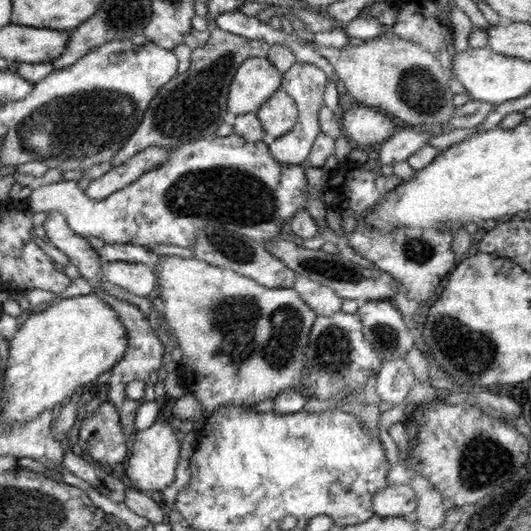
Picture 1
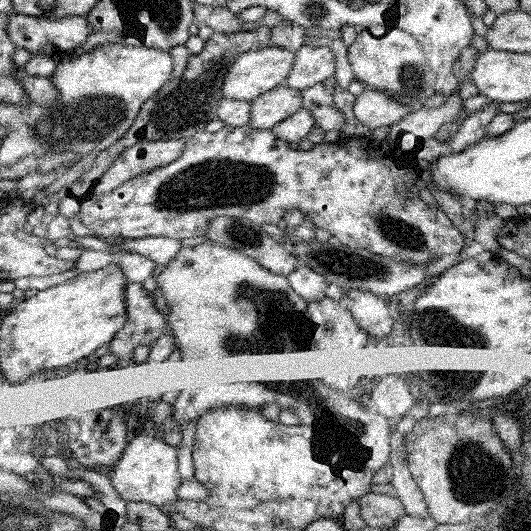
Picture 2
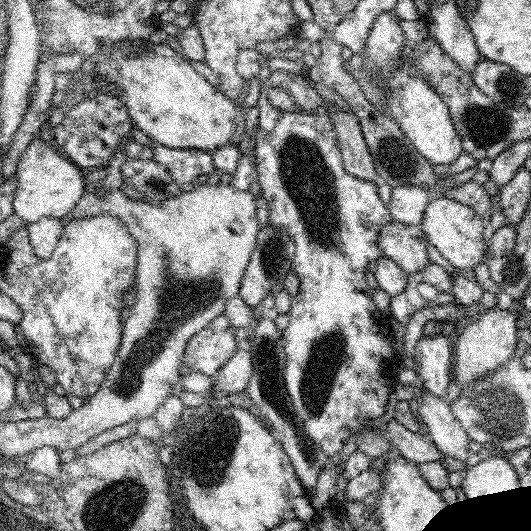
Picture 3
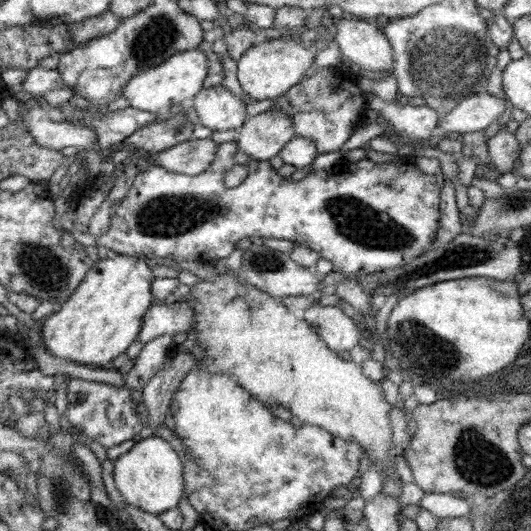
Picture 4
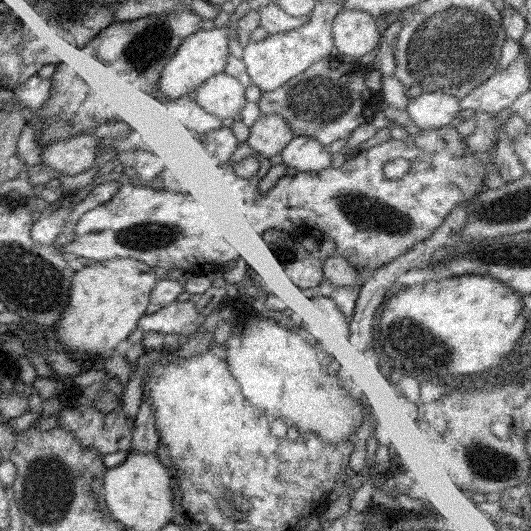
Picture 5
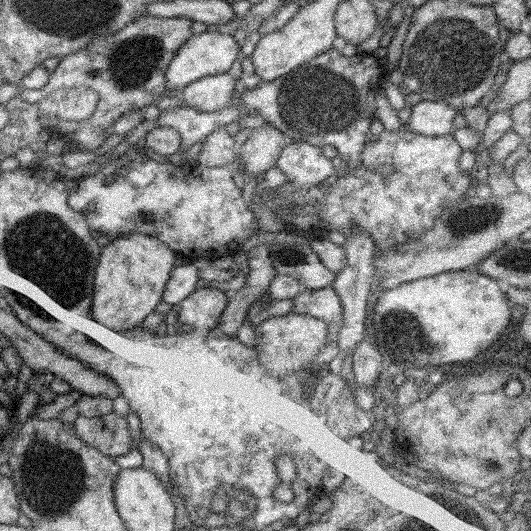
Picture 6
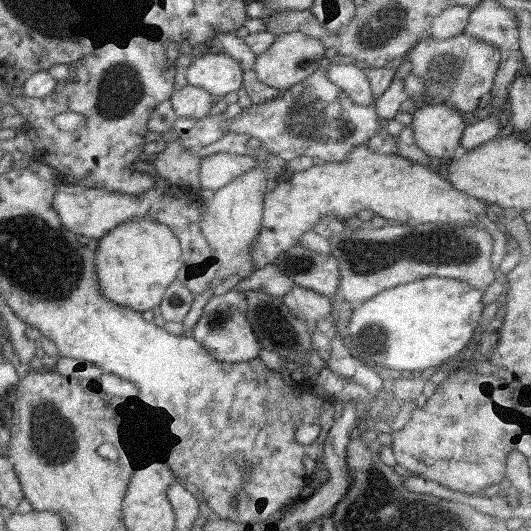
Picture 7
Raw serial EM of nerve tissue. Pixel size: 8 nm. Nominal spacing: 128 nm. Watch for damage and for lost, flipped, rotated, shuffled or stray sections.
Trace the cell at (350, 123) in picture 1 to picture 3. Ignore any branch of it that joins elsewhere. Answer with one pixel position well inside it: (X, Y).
(435, 354)

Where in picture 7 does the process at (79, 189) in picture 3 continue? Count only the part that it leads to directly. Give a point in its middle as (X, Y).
(149, 514)

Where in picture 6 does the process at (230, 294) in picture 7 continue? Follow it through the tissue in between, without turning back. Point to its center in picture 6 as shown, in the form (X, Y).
(203, 310)

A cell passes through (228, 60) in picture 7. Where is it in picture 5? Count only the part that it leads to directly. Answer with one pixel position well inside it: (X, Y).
(205, 54)

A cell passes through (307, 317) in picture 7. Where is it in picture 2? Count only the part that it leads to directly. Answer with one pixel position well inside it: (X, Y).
(338, 337)

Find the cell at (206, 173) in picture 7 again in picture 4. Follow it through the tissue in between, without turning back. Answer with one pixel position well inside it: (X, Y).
(196, 156)

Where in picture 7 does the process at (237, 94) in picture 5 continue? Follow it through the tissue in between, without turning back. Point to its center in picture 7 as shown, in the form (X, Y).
(193, 103)

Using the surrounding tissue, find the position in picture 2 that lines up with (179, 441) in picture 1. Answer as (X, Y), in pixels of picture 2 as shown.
(176, 443)

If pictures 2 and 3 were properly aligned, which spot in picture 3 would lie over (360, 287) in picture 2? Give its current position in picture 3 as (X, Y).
(248, 367)

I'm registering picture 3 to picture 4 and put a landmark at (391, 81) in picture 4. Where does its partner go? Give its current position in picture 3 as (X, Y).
(469, 357)

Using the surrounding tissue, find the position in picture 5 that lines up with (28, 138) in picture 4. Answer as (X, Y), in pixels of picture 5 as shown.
(8, 155)

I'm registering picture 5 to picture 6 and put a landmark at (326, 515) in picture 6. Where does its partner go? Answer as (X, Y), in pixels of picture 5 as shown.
(322, 521)

